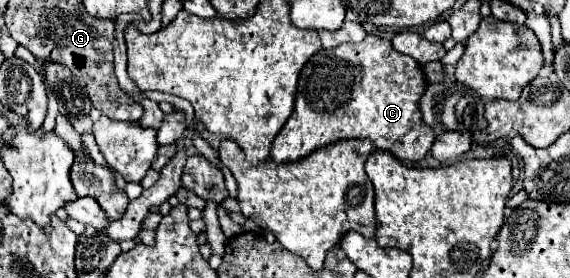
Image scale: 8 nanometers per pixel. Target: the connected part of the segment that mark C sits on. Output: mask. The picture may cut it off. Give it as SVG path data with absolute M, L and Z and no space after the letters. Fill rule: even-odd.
M367 35L361 43L335 47L333 53L321 49L299 75L295 109L273 141L271 159L275 163L301 161L313 151L343 139L371 139L377 149L393 153L399 161L419 161L435 141L433 129L423 123L417 109L425 87L425 75L417 61L397 53L387 39ZM359 65L365 69L365 77L361 77L363 69Z

